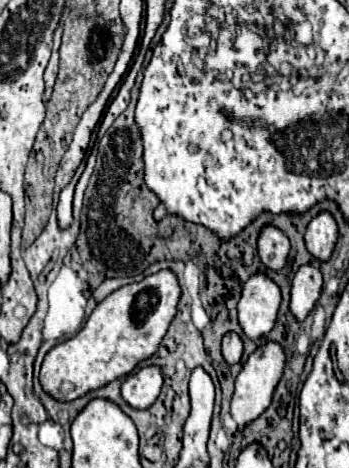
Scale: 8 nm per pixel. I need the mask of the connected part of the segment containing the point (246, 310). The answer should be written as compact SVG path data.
M255 273L245 281L239 299L239 323L249 339L267 335L277 319L281 305L279 285L265 273Z

